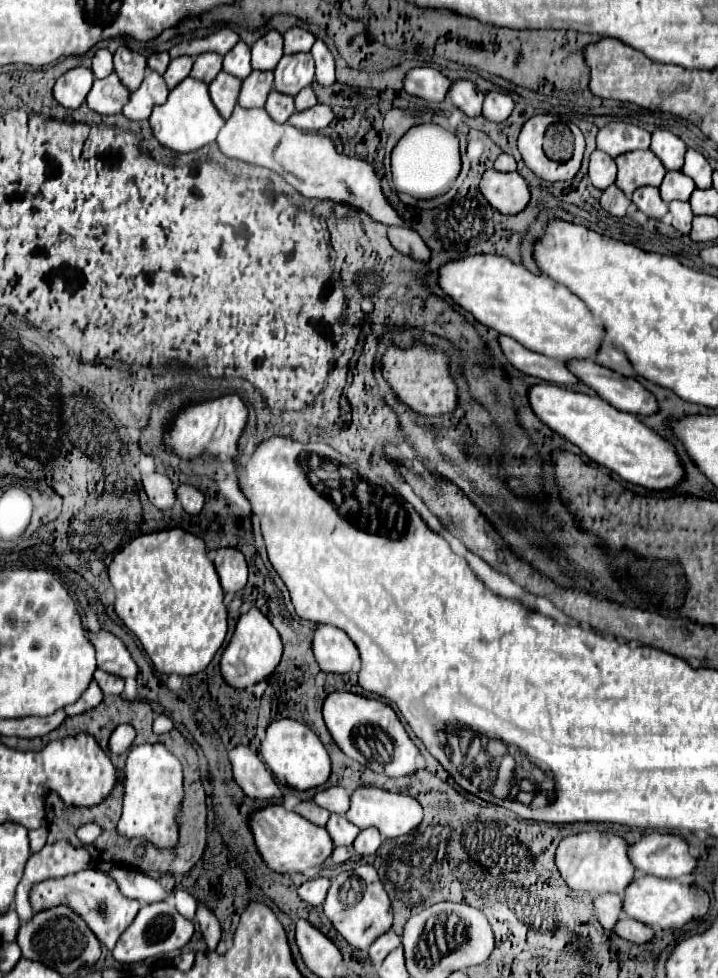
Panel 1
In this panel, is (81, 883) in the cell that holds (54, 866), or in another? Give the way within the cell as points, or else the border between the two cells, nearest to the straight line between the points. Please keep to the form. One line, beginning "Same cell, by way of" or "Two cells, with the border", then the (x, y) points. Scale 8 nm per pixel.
Two cells, with the border (34, 913), (30, 902), (30, 892), (35, 885), (51, 879), (76, 875), (79, 871), (95, 867)

